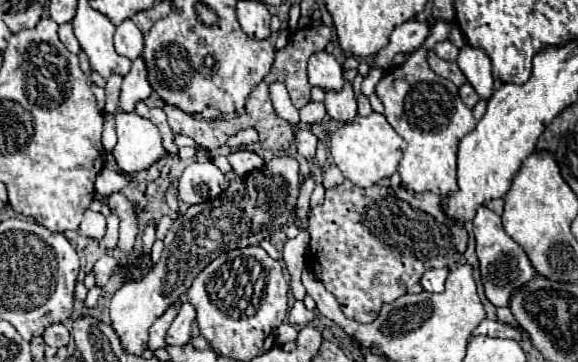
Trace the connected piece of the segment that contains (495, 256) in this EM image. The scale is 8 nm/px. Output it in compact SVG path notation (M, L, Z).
M481 205L477 209L477 215L473 219L473 233L475 233L475 241L477 241L477 257L479 257L479 269L481 269L481 277L483 277L483 285L485 285L485 295L495 307L505 307L511 293L519 285L523 285L531 277L535 277L537 273L531 267L523 249L511 237L507 237L507 233L503 231L501 217L497 213L489 211L485 205Z

